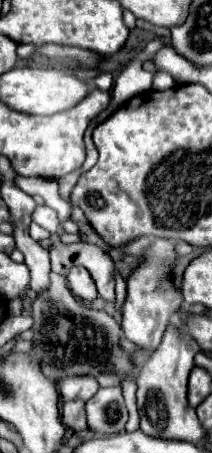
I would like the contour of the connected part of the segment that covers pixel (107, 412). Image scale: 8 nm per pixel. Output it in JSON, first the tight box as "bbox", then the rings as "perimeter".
{"bbox":[86,388,128,434],"perimeter":[[[100,388],[92,400],[86,402],[88,428],[96,434],[124,432],[128,410],[122,400],[122,388]]]}

